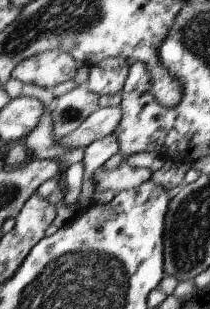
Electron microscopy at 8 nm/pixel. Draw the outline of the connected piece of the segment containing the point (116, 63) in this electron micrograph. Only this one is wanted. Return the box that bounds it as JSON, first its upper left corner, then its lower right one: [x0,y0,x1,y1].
[84,58,130,96]

